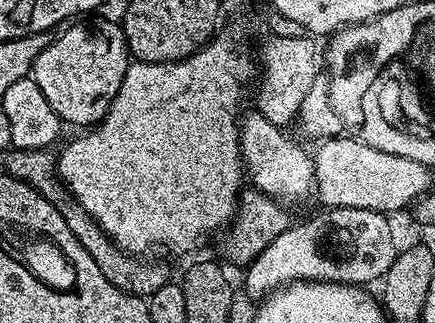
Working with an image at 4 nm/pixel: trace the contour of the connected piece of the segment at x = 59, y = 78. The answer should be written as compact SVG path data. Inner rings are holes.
M98 17L74 21L62 29L67 31L59 30L40 57L36 57L32 72L36 85L40 85L48 105L56 109L63 124L82 127L78 129L90 129L101 123L132 62L121 22L94 18Z

